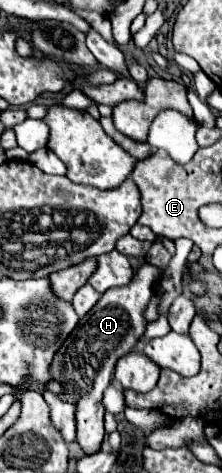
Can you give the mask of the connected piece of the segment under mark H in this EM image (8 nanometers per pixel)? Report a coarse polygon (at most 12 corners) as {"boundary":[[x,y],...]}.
{"boundary":[[144,263],[106,291],[54,357],[50,373],[78,397],[76,441],[100,451],[90,427],[116,361],[144,335],[160,271]]}

